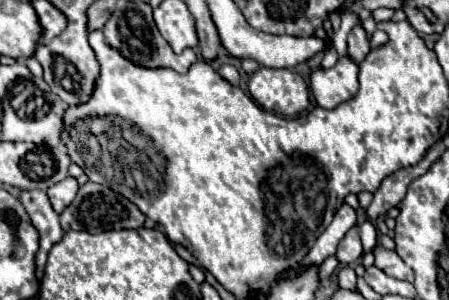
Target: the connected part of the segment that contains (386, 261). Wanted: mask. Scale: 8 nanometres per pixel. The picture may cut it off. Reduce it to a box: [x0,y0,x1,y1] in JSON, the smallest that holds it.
[373,245,413,281]

